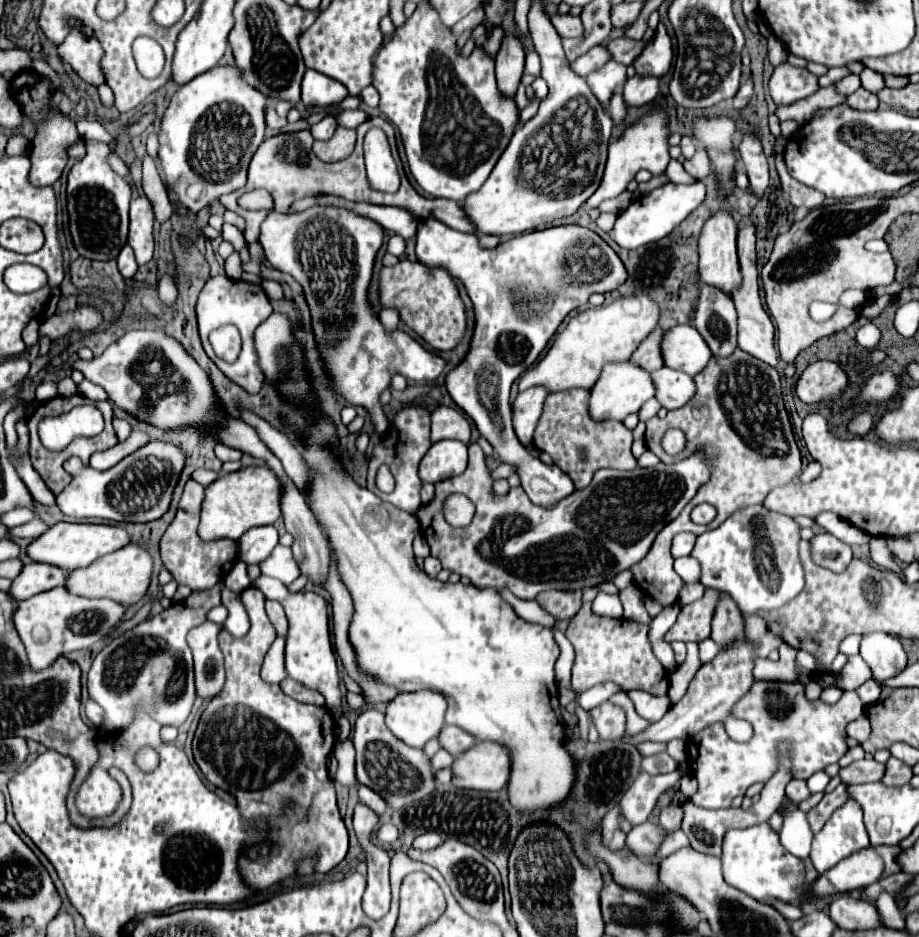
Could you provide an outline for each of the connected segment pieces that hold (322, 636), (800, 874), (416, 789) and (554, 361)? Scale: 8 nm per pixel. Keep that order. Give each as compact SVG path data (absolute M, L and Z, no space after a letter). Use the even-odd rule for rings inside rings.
M285 586L275 588L275 600L281 602L281 606L285 608L285 614L289 618L289 634L287 634L287 646L285 646L287 676L311 690L321 692L325 696L325 706L329 710L339 708L343 702L343 694L341 694L337 656L333 652L333 644L331 644L327 600L321 594L309 592L309 590L293 594Z
M765 822L743 830L729 830L723 838L723 876L725 882L743 890L747 896L763 902L777 898L789 904L799 904L805 886L805 864L801 858L791 856L779 844L779 834Z
M367 708L363 710L353 728L353 744L357 750L357 780L359 784L369 786L377 794L381 794L395 810L401 810L417 800L423 800L423 796L429 796L435 792L437 780L435 780L435 768L431 766L431 758L423 754L421 748L411 748L399 742L385 724L385 714Z
M627 296L617 298L611 304L603 304L593 310L585 310L569 320L565 330L555 336L553 346L529 372L519 378L519 392L531 386L545 386L549 392L569 390L569 388L591 388L595 386L601 368L607 362L629 360L637 346L657 328L659 304L647 296Z

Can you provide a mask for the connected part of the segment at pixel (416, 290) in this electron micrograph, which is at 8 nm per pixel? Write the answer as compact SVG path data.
M399 260L399 264L391 268L383 268L381 304L399 308L401 320L435 350L453 350L467 332L465 304L459 296L455 278L445 268L433 268L409 260Z

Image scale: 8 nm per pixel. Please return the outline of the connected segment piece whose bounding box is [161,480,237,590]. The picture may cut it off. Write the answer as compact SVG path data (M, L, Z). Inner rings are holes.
M189 480L185 484L179 510L175 520L169 524L161 538L161 560L163 566L173 574L177 584L185 584L191 590L207 590L215 586L237 562L237 542L235 540L213 540L205 542L199 538L199 516L201 516L201 506L205 498L205 486L199 482Z

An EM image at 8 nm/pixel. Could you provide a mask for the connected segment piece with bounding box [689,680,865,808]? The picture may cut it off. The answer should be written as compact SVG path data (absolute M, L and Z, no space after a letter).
M755 680L751 690L733 706L733 716L743 718L753 724L753 738L747 744L737 744L733 742L725 726L721 722L705 726L701 732L693 734L693 746L697 752L691 752L691 770L693 776L699 782L697 792L691 796L691 802L695 802L701 808L729 808L731 800L735 796L745 794L745 790L755 784L755 782L767 782L777 766L777 742L787 738L793 740L793 776L807 780L811 774L817 770L823 770L829 764L835 764L847 750L847 724L859 718L865 712L865 705L861 702L856 691L844 691L842 698L837 704L825 704L823 700L809 700L805 696L805 686L801 682L767 682L767 680Z

